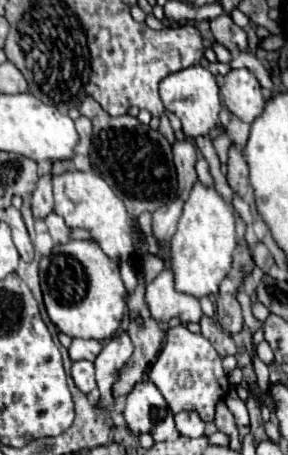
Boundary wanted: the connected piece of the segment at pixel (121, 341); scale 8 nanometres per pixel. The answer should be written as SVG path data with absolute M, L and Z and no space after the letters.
M120 332L114 338L104 342L102 352L94 360L94 364L96 364L96 382L98 382L98 388L100 388L100 398L102 398L100 406L102 408L114 400L112 382L116 380L116 374L122 370L126 360L132 356L132 350L134 350L132 340L128 338L126 332Z

